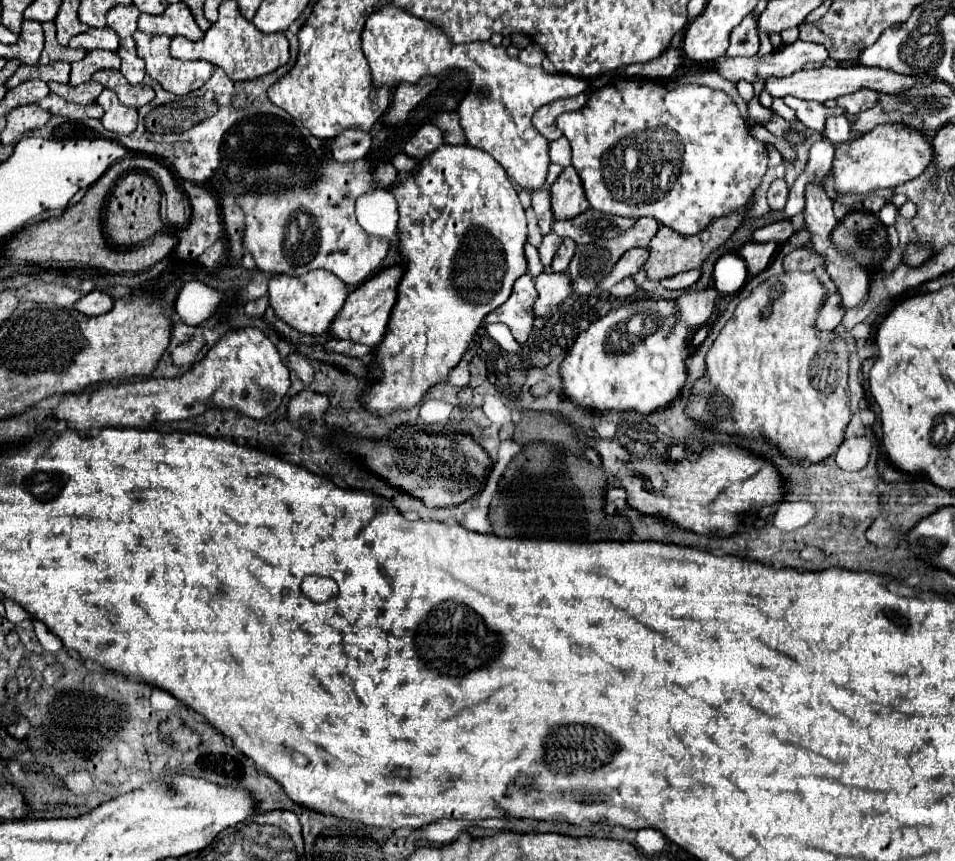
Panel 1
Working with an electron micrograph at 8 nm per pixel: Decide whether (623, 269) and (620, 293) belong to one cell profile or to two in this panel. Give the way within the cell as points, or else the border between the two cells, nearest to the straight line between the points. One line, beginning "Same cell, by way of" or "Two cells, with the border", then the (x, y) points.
Two cells, with the border (608, 293), (609, 290), (613, 286), (616, 286), (618, 283), (620, 283), (620, 281), (623, 281), (628, 277), (633, 277)

